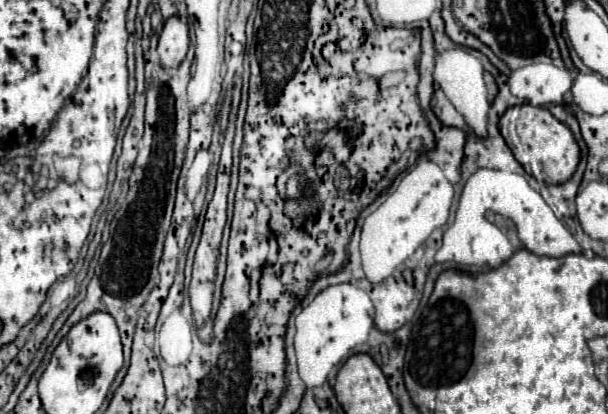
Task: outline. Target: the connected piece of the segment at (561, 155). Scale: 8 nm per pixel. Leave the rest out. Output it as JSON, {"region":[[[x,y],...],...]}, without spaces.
{"region":[[[529,103],[509,107],[499,121],[499,129],[515,159],[541,183],[559,185],[569,181],[581,161],[581,147],[577,145],[571,129],[555,119],[545,107],[535,107]]]}

